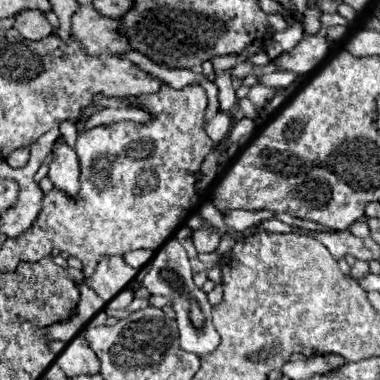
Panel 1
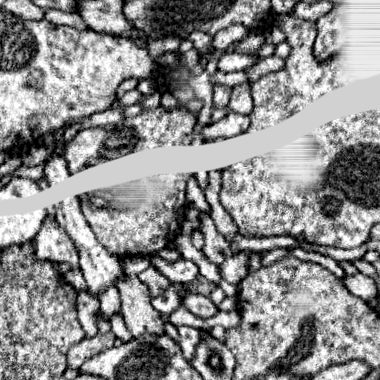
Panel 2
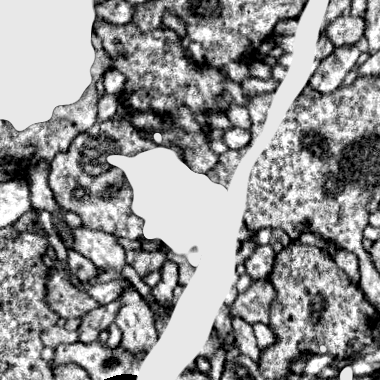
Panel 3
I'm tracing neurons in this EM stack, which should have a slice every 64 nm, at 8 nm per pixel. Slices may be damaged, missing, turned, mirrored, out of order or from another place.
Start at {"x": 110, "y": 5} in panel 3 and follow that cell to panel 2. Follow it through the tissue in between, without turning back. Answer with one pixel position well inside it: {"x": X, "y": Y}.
{"x": 104, "y": 14}

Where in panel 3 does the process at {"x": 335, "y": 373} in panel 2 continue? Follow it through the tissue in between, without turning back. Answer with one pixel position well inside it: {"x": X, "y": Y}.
{"x": 366, "y": 365}

